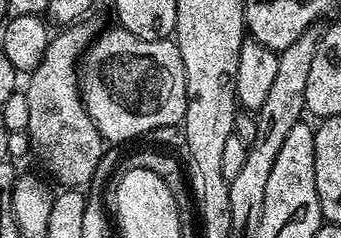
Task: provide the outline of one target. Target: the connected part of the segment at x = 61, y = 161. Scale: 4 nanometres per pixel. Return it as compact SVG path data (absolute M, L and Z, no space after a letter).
M83 18L56 31L45 50L45 58L26 77L25 91L29 98L28 138L34 155L43 159L43 164L55 175L54 183L67 190L79 190L90 185L94 171L104 163L105 141L97 130L93 118L83 104L79 87L81 61L88 48L95 43L97 31Z

